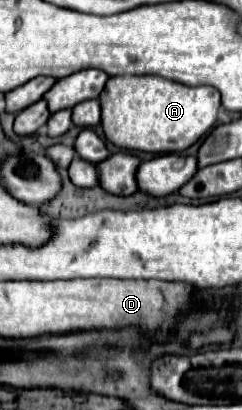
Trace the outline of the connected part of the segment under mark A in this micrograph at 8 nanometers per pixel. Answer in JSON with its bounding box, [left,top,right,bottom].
[99,75,221,153]

